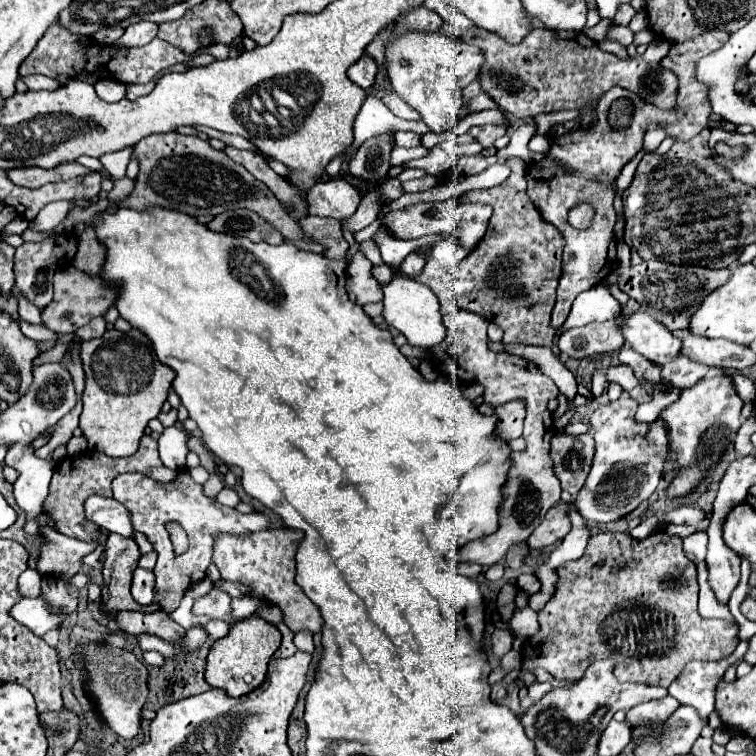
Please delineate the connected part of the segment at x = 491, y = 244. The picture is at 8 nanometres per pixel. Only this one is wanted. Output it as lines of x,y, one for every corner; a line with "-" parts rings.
508,158
506,166
512,170
512,174
498,186
482,188
482,190
470,190
464,192
458,198
458,204
468,202
484,202
494,208
494,214
488,222
488,230
482,238
482,242
476,246
472,254
468,254
460,264
460,282
464,284
458,290
460,298
440,298
440,310
442,314
458,310
456,306
464,306
466,310
472,310
486,318
488,322
500,326
504,330
504,344
530,344
530,346
552,346
554,340
554,328
550,326
550,314
556,302
556,286
560,278
560,262
562,262
562,248
564,238
558,234
558,228
546,220
542,220
542,214
538,214
536,206
530,202
526,194
526,162
522,158

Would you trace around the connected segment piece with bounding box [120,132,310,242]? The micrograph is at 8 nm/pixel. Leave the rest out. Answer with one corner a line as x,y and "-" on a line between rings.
178,132
154,134
132,148
132,158
138,160
140,172
132,194
126,196
120,206
130,206
134,210
164,206
190,216
218,216
226,210
248,208
278,228
286,240
310,242
310,238
302,238
302,230
298,230
300,224
282,210
282,204
264,182
258,182
246,168
230,160
226,152
214,150
208,142
196,136
184,136

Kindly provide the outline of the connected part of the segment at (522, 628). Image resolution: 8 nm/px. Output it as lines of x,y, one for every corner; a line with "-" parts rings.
532,608
514,610
508,624
516,638
530,638
538,632
538,620
536,620
536,612

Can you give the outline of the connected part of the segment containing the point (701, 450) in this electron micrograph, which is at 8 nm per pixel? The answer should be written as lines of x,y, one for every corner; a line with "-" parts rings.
718,374
704,378
696,386
682,390
680,398
662,410
662,418
670,430
670,460
678,464
666,488
668,498
684,498
706,478
706,474
722,460
726,446
742,426
742,400
738,398
730,376

